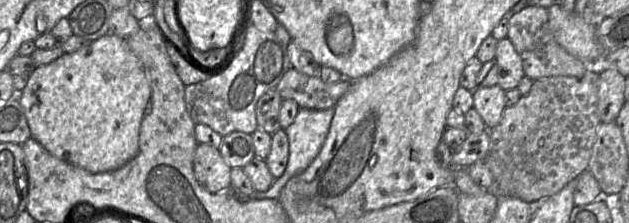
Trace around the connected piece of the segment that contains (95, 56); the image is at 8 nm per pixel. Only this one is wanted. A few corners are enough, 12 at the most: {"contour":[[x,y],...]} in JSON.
{"contour":[[108,33],[17,92],[31,137],[90,173],[139,150],[151,86]]}

